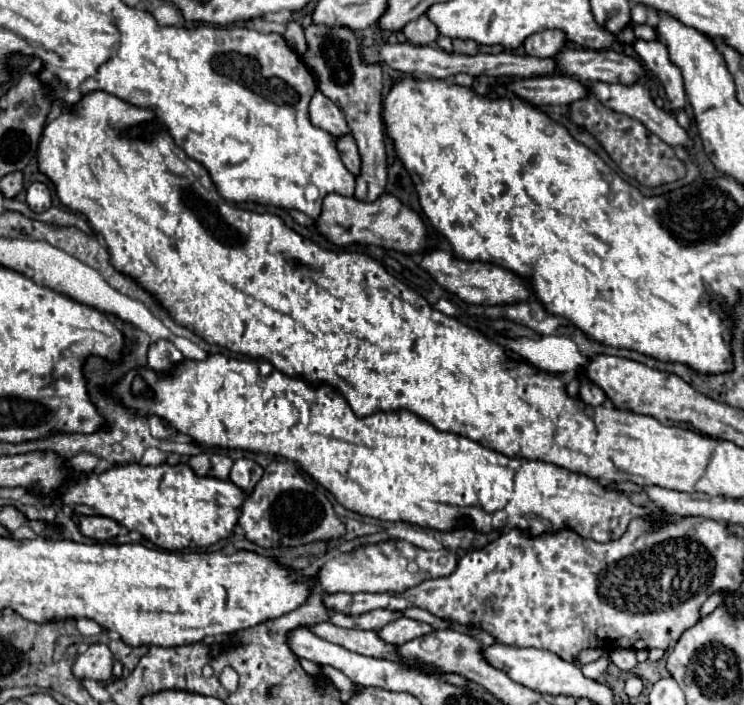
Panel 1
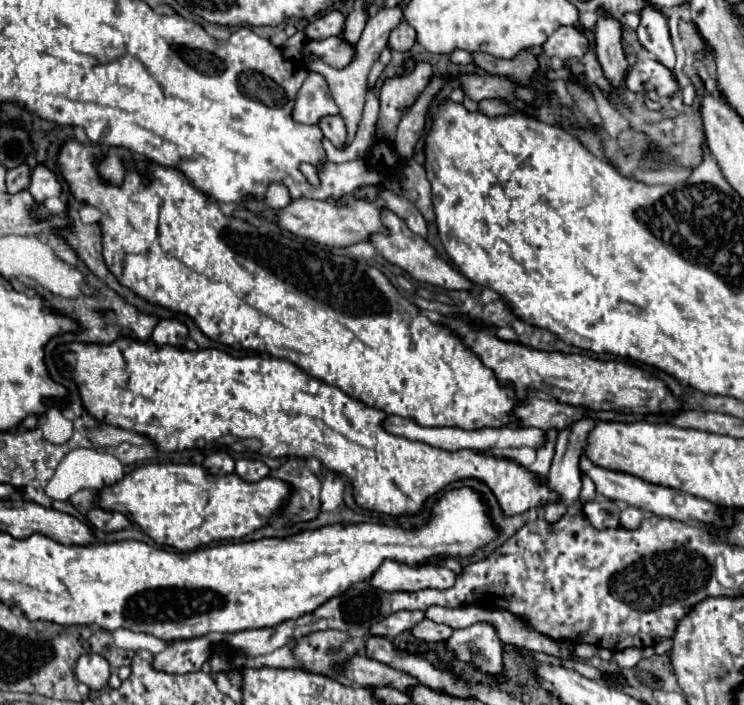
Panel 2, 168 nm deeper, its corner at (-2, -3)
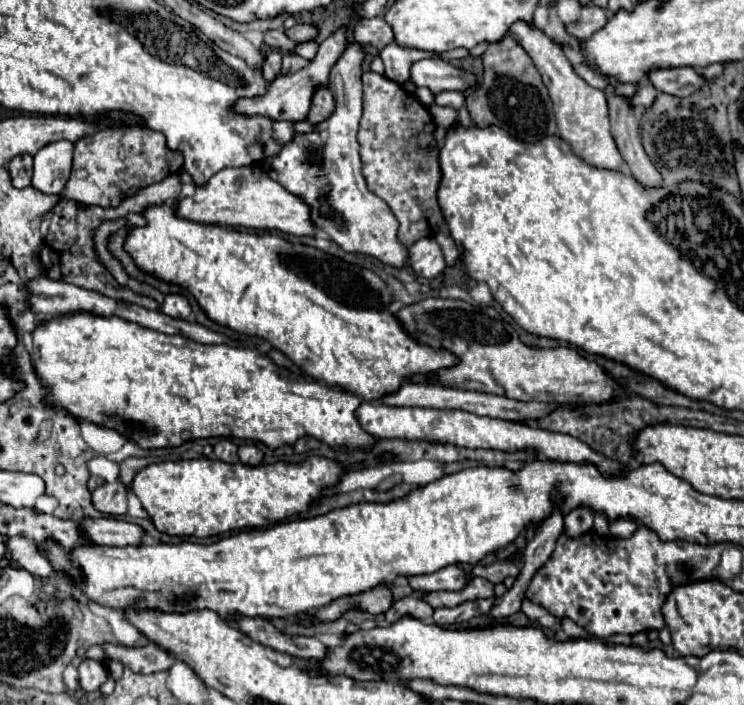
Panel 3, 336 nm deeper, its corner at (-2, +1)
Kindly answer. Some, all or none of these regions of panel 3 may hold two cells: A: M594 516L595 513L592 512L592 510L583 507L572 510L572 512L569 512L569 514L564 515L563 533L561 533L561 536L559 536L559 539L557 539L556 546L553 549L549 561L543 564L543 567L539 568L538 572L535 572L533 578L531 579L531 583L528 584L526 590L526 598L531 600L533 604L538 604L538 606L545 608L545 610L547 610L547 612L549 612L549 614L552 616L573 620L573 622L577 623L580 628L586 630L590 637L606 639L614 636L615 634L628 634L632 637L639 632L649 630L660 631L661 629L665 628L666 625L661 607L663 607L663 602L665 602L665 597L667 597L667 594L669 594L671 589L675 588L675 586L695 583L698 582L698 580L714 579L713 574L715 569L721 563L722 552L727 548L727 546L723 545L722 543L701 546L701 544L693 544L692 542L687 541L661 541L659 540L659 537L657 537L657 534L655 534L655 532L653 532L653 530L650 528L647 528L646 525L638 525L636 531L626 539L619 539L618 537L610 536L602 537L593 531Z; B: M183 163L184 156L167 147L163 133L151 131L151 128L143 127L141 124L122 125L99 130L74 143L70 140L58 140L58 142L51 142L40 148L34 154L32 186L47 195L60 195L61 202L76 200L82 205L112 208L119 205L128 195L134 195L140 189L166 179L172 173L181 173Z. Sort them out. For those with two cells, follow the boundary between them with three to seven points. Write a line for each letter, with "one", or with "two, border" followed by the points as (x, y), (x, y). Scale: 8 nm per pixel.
A: two, border (592, 531), (580, 536), (569, 536), (563, 533)
B: two, border (74, 143), (70, 174), (60, 194)

